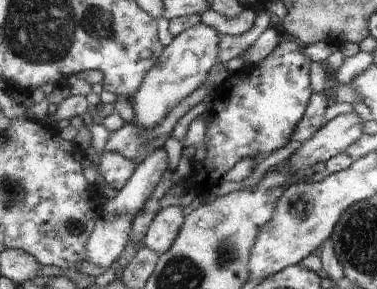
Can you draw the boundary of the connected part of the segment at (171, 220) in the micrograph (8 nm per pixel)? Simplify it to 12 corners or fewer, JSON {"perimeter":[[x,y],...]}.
{"perimeter":[[181,207],[161,209],[144,246],[159,256],[179,237],[185,220]]}

